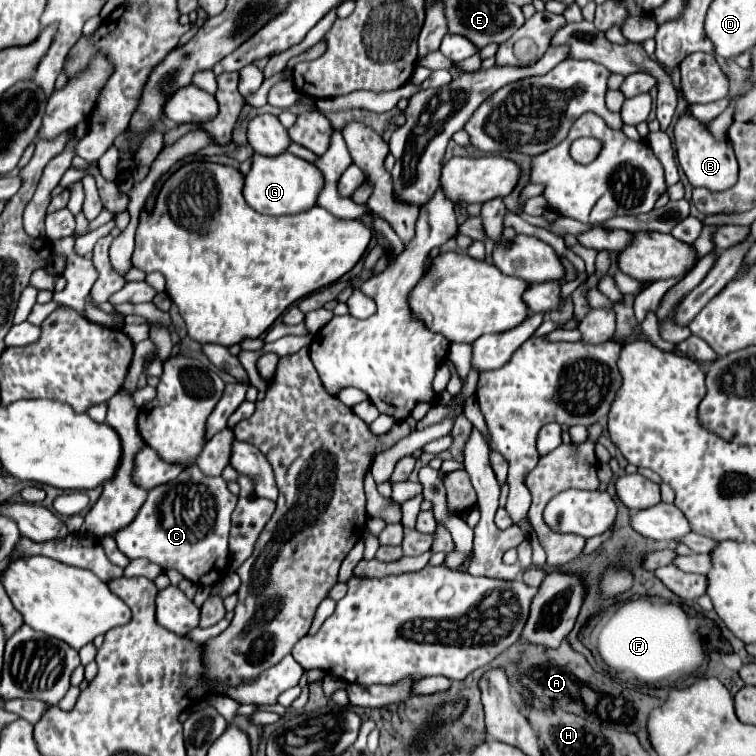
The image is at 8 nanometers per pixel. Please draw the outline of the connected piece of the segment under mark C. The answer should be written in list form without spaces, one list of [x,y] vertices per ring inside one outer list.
[[[196,465],[186,467],[172,483],[164,483],[148,491],[148,499],[140,507],[136,519],[120,529],[114,535],[118,549],[128,559],[146,557],[152,563],[160,565],[164,571],[176,569],[184,575],[184,579],[196,585],[214,585],[228,569],[228,531],[230,531],[230,515],[236,507],[236,495],[232,495],[222,477],[204,475]]]

